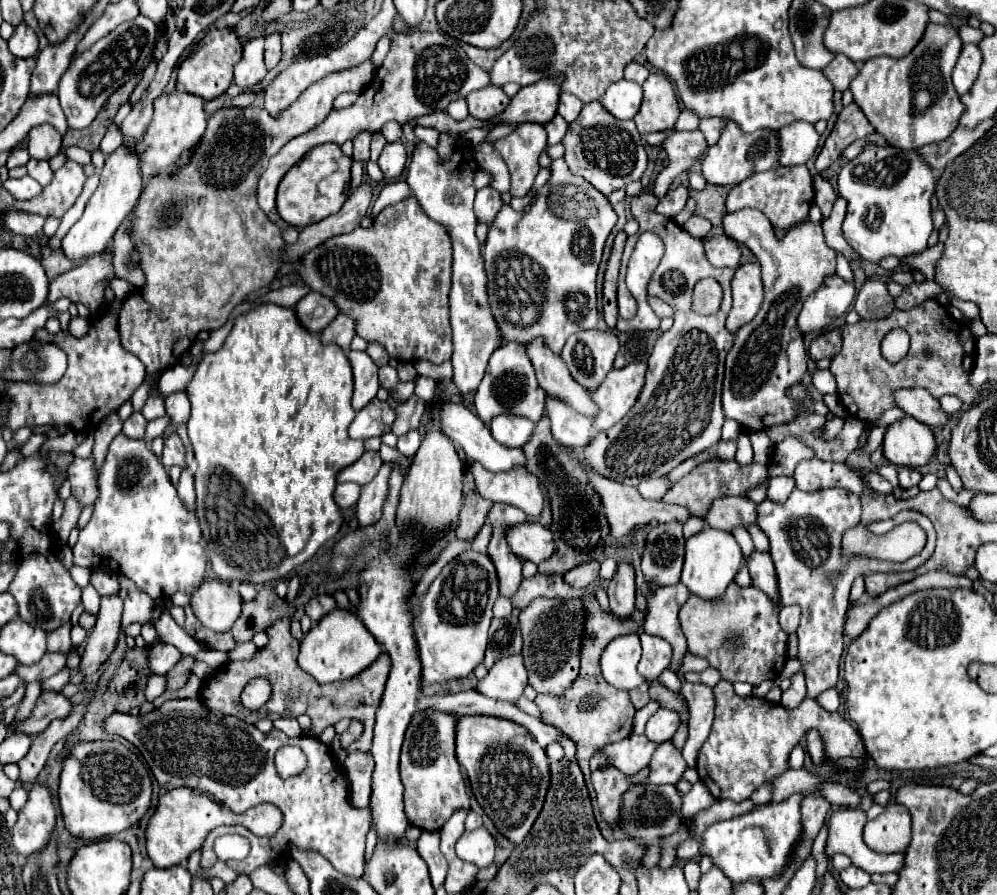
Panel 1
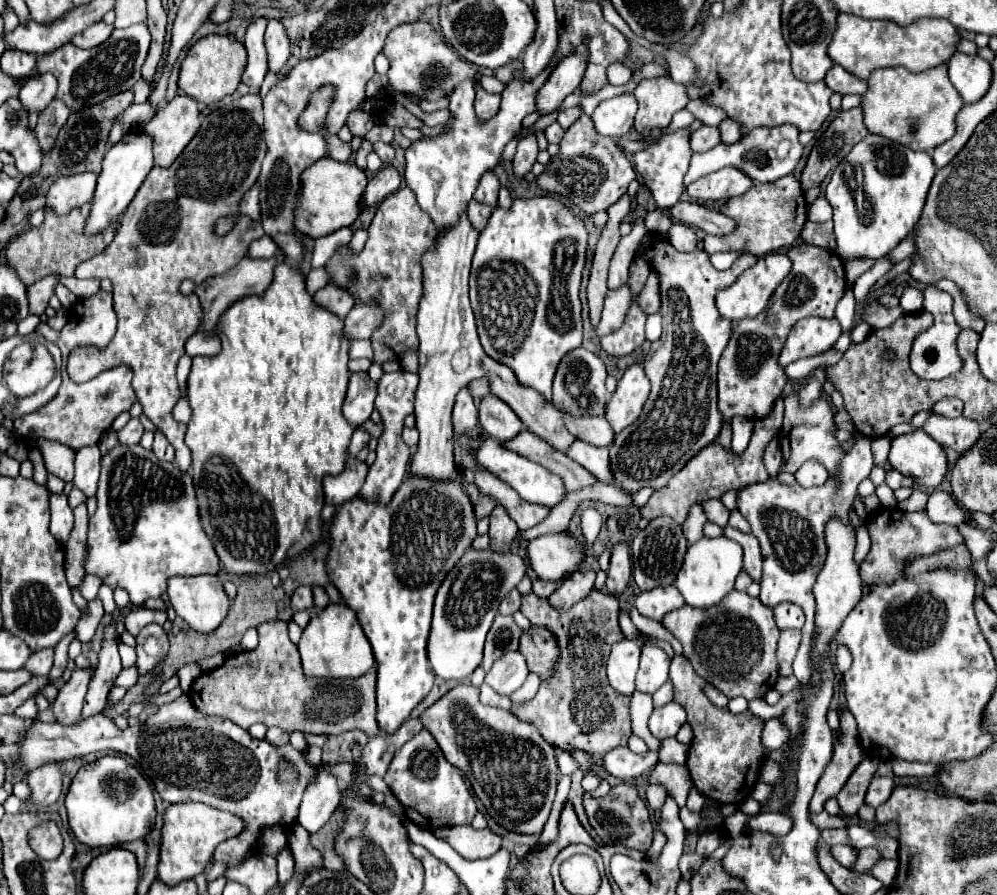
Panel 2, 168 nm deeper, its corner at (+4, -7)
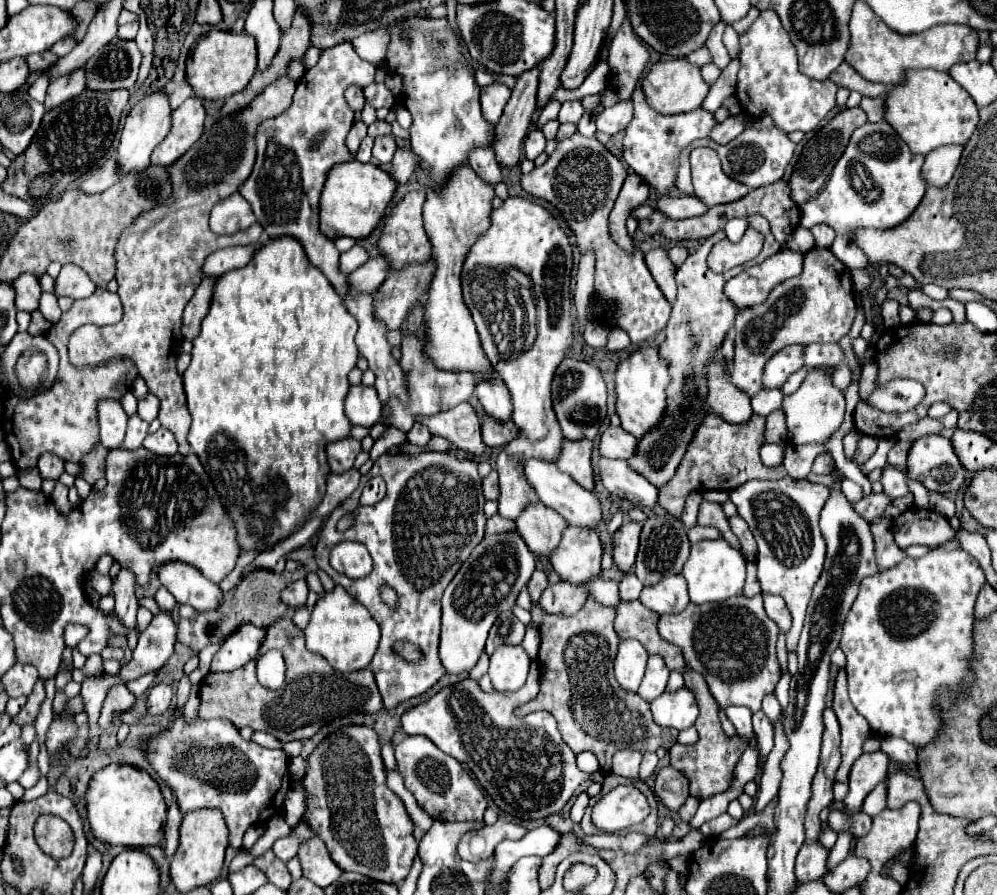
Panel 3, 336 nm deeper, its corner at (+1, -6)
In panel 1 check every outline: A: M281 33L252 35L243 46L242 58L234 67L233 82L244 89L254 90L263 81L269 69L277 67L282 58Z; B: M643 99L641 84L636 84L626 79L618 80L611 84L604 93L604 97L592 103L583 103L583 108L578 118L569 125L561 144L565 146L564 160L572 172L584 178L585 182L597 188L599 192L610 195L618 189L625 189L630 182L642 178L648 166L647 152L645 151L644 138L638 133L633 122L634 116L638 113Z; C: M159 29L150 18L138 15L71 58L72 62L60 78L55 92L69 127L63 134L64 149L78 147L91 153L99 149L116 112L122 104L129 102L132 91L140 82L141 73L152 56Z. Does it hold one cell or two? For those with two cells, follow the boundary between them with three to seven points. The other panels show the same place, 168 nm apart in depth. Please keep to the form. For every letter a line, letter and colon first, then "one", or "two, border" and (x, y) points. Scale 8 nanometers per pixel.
A: two, border (265, 34), (263, 55), (265, 66), (268, 69)
B: two, border (599, 100), (601, 105), (612, 116), (620, 120), (632, 120)
C: two, border (140, 74), (136, 73), (130, 77), (112, 93), (89, 125), (82, 128), (69, 127)

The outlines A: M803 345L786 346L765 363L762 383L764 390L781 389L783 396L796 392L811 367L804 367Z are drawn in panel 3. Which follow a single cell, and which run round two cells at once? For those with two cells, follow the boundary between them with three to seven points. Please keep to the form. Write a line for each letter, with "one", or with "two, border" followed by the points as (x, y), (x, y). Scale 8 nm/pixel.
A: two, border (803, 367), (795, 371), (780, 387)

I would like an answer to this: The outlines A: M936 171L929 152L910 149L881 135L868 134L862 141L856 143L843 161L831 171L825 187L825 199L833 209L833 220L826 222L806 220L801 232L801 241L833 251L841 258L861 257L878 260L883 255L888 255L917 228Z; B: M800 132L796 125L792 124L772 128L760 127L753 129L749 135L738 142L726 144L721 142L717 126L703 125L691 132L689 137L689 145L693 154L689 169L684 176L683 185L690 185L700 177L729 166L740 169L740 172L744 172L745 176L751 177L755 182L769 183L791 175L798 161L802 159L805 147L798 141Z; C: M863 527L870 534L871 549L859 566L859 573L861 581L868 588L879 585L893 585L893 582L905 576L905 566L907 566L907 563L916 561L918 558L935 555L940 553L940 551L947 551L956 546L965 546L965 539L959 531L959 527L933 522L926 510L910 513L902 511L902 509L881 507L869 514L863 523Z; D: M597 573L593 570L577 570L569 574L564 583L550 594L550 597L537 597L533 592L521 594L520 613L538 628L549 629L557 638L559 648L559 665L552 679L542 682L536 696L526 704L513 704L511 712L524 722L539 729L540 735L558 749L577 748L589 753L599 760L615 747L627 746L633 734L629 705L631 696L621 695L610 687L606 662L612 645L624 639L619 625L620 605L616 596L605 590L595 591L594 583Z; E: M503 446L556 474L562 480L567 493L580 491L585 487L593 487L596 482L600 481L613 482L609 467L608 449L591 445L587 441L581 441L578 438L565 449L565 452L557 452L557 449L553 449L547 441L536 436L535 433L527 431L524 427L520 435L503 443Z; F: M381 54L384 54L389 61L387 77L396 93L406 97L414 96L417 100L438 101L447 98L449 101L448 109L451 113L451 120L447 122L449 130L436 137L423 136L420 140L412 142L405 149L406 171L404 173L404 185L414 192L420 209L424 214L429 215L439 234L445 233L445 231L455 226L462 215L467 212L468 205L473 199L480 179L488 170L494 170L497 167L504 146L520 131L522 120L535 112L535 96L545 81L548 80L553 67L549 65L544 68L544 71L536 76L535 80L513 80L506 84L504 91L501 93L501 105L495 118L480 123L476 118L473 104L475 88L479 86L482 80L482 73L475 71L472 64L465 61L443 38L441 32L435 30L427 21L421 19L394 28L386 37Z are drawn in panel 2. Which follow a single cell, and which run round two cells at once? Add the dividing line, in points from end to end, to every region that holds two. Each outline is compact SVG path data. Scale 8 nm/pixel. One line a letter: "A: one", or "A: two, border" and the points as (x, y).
A: two, border (833, 220), (832, 232), (835, 239), (835, 251)
B: two, border (721, 142), (712, 148), (693, 154)
C: one
D: two, border (593, 590), (566, 609), (556, 608), (547, 598)
E: two, border (565, 452), (566, 455), (581, 464), (597, 481)
F: two, border (476, 86), (469, 79), (464, 80), (447, 98)

